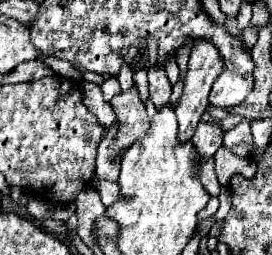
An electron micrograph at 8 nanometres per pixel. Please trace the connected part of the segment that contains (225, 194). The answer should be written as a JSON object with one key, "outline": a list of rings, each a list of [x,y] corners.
{"outline":[[[228,186],[221,188],[220,194],[218,195],[220,206],[216,214],[214,215],[214,222],[225,219],[226,215],[231,209],[231,192]]]}

